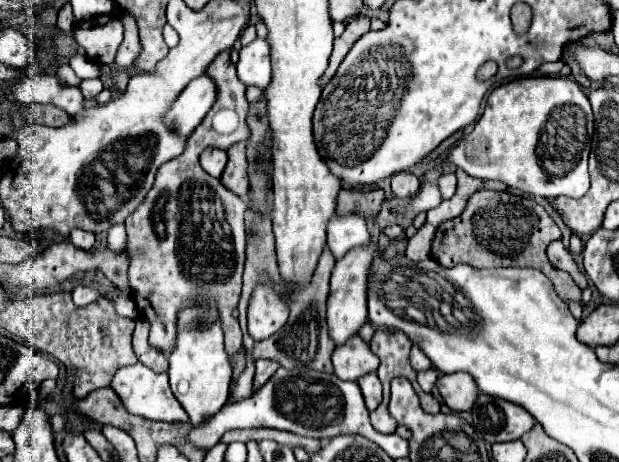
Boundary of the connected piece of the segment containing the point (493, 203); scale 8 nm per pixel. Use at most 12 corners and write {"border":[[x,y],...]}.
{"border":[[478,190],[438,226],[430,256],[446,268],[530,266],[560,298],[582,290],[554,268],[562,236],[538,202]]}

